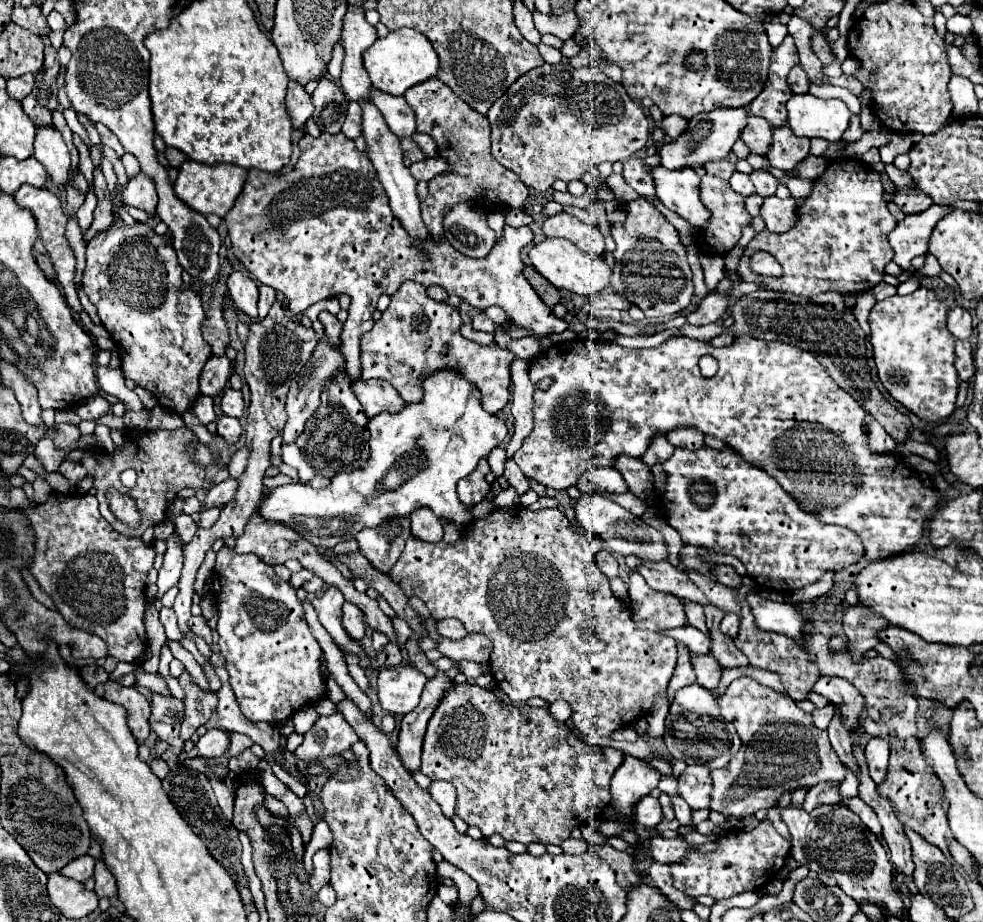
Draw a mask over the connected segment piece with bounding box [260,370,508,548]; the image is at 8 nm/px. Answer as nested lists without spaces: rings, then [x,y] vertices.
[[[440,370],[440,372],[432,374],[432,376],[428,376],[426,382],[424,382],[424,398],[422,398],[422,402],[418,402],[418,404],[408,404],[408,406],[406,406],[402,412],[398,412],[398,414],[386,414],[386,412],[384,412],[384,414],[378,414],[376,418],[368,420],[368,430],[370,430],[370,458],[368,458],[366,466],[356,468],[356,470],[352,470],[350,474],[336,474],[336,476],[330,480],[328,488],[322,488],[322,490],[314,490],[310,484],[300,484],[300,482],[294,482],[294,484],[288,484],[288,486],[272,488],[272,490],[268,490],[268,494],[264,496],[264,500],[262,500],[262,504],[260,504],[260,514],[262,514],[266,520],[284,522],[284,524],[292,526],[298,534],[304,532],[304,538],[310,540],[310,542],[312,542],[314,546],[318,546],[318,548],[334,548],[338,542],[344,542],[344,540],[348,540],[348,538],[354,538],[354,536],[356,536],[360,530],[364,530],[364,528],[378,528],[378,526],[380,526],[382,522],[386,522],[386,520],[392,520],[392,518],[406,518],[406,516],[410,516],[414,510],[424,508],[424,506],[430,508],[438,518],[450,518],[450,520],[454,520],[458,526],[464,526],[464,524],[470,524],[470,522],[472,522],[472,514],[470,514],[470,510],[468,510],[466,506],[462,506],[462,502],[458,500],[458,496],[456,496],[456,484],[458,484],[460,478],[466,478],[466,476],[476,468],[478,460],[480,460],[480,458],[486,458],[486,456],[490,454],[490,450],[496,448],[496,446],[506,438],[506,434],[508,434],[504,420],[498,418],[496,414],[488,414],[488,412],[482,408],[482,404],[480,404],[480,392],[478,392],[468,380],[464,380],[460,374],[456,374],[456,372],[452,372],[452,370]]]

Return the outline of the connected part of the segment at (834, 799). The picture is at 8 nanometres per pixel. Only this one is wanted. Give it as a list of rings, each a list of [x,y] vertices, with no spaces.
[[[824,782],[824,784],[818,784],[818,786],[810,788],[802,808],[806,812],[812,812],[814,808],[818,808],[822,804],[840,804],[840,802],[842,802],[840,786],[832,786],[832,782]]]

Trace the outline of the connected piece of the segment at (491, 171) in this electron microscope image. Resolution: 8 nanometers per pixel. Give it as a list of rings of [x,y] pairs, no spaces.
[[[428,78],[428,82],[412,86],[412,90],[406,90],[404,98],[416,112],[416,132],[430,134],[436,140],[440,154],[452,164],[450,174],[434,176],[428,182],[428,196],[420,206],[422,220],[436,240],[444,238],[442,220],[446,210],[454,204],[468,202],[480,210],[490,208],[490,212],[494,212],[496,206],[502,206],[504,210],[526,206],[528,188],[524,182],[490,154],[490,124],[484,114],[478,114],[464,104],[464,100],[438,78]]]

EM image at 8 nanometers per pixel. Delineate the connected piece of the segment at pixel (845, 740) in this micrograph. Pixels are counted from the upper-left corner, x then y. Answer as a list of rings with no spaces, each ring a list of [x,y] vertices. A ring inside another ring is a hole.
[[[836,714],[828,726],[828,736],[830,736],[830,742],[832,742],[832,748],[836,750],[836,754],[840,756],[840,760],[843,764],[846,764],[848,768],[852,768],[852,772],[856,774],[858,766],[854,762],[854,756],[852,756],[852,742],[850,742],[850,734],[842,722],[840,714]]]

